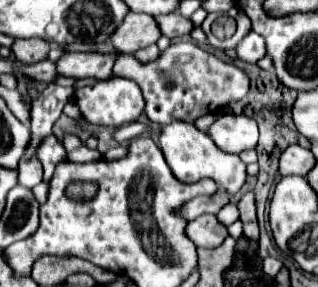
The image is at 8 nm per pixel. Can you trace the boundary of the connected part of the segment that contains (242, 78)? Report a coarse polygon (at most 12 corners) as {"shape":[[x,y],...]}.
{"shape":[[175,43],[141,65],[121,53],[157,125],[193,123],[249,93],[241,67]]}

